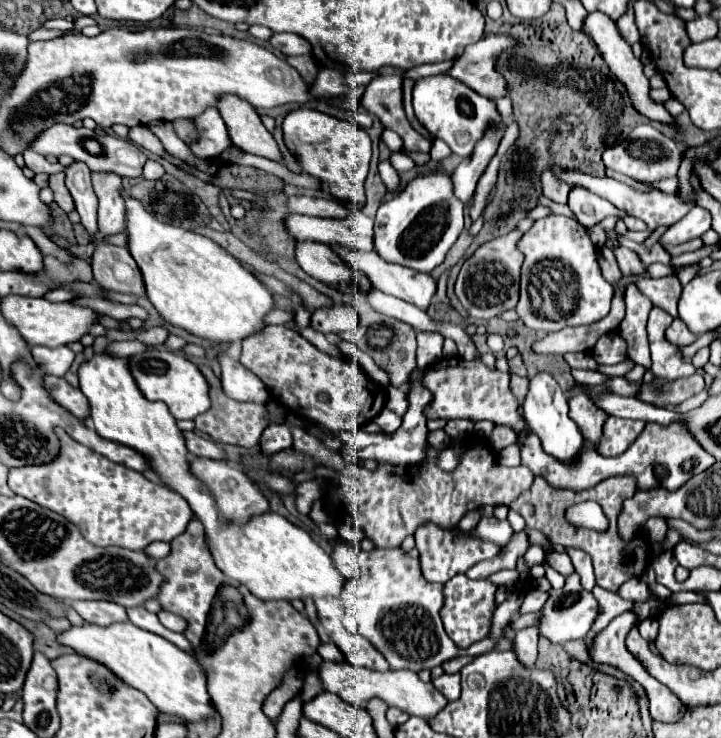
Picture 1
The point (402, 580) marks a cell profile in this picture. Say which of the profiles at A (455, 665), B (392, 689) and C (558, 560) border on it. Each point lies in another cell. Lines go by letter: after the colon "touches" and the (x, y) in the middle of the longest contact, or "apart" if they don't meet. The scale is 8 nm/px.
A: touches (453, 657)
B: touches (405, 668)
C: apart

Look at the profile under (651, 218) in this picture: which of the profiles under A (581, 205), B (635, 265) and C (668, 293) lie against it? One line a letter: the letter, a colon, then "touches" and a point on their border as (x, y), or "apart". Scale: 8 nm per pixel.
A: touches (601, 197)
B: apart
C: apart

